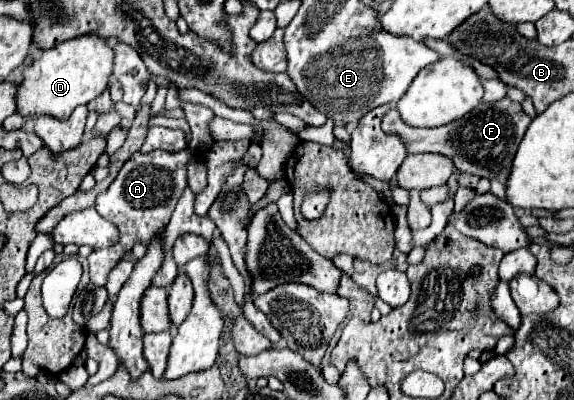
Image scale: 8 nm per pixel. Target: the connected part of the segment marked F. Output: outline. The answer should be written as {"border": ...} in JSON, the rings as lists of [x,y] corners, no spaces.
{"border":[[[503,98],[499,102],[481,102],[471,114],[465,114],[463,118],[439,126],[439,128],[413,128],[407,126],[401,118],[397,108],[391,108],[389,114],[383,118],[383,132],[385,134],[399,134],[407,146],[407,154],[441,154],[445,158],[451,158],[457,170],[479,174],[489,180],[507,182],[509,170],[511,170],[511,158],[515,156],[515,150],[529,126],[531,118],[523,112],[521,104]]]}

